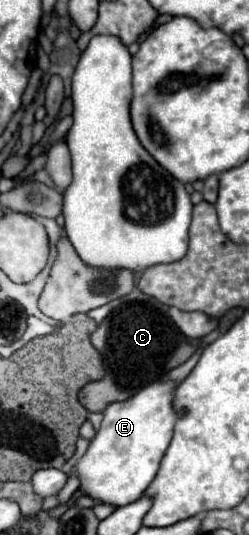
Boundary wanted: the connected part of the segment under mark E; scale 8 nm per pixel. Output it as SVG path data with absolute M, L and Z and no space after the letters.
M153 382L129 400L107 406L101 428L71 470L79 480L83 496L111 506L125 506L141 498L159 470L159 462L173 436L175 420L181 416L181 412L173 410L173 390L173 382Z

